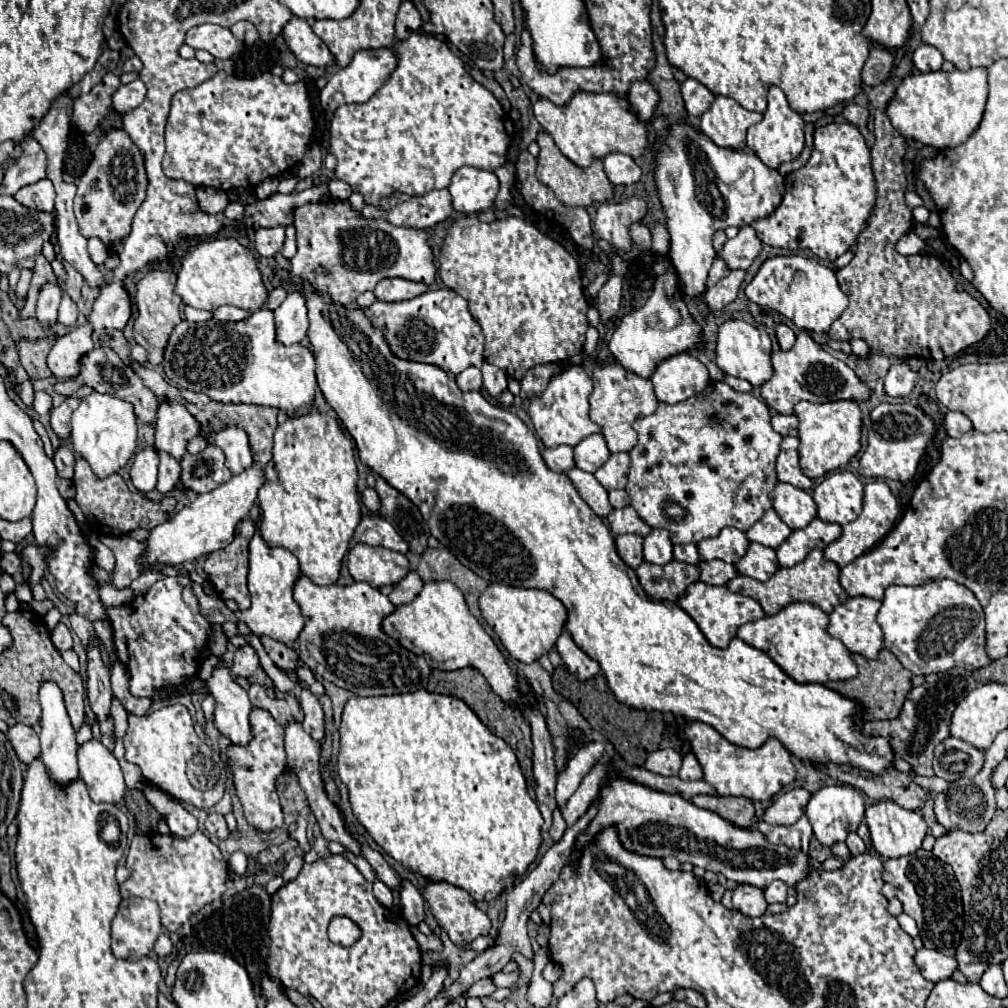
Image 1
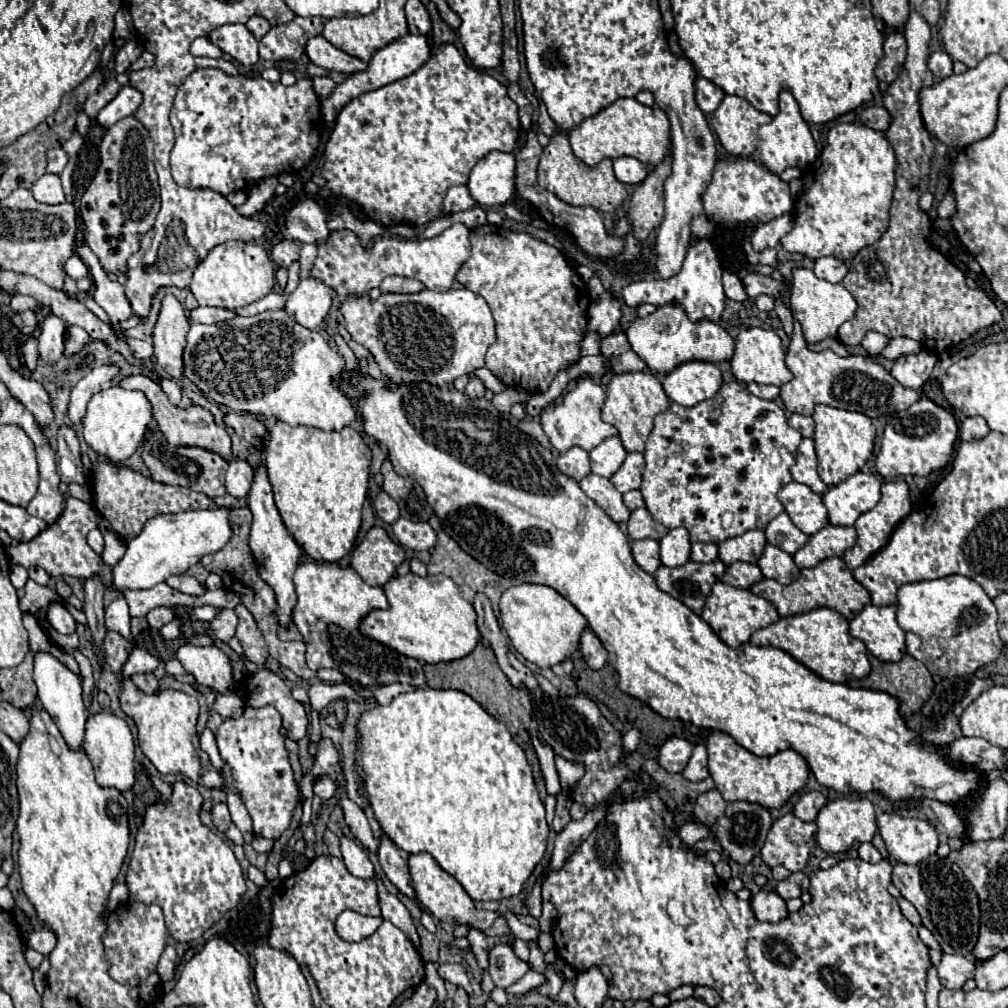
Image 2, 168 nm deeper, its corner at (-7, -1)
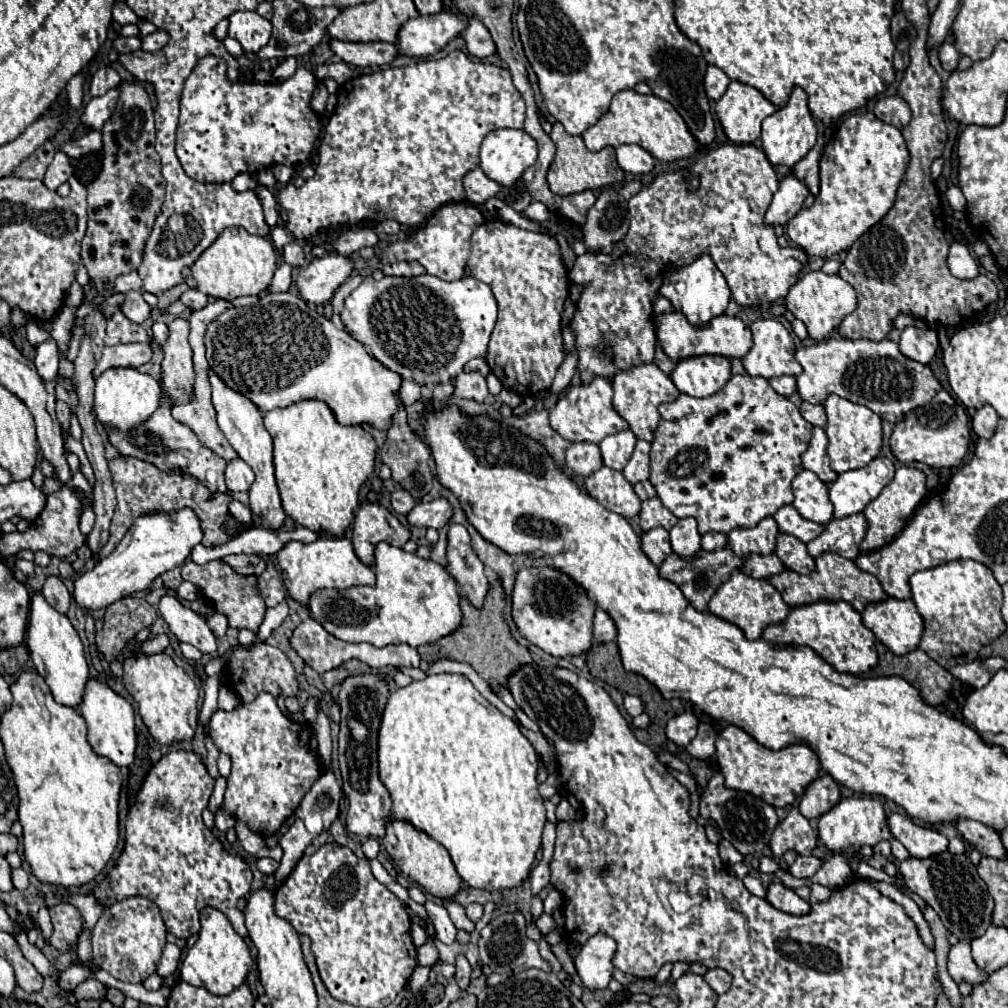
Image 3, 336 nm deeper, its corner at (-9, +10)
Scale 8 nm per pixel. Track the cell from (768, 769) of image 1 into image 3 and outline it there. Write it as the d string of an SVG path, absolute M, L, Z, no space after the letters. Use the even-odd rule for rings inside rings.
M727 725L717 735L717 763L719 771L725 777L725 785L729 789L745 791L755 797L761 797L773 807L787 807L795 803L797 797L805 793L811 781L819 777L821 763L815 751L811 751L807 745L789 745L785 749L773 751L763 745L759 745L753 737L749 737L743 729L735 725Z

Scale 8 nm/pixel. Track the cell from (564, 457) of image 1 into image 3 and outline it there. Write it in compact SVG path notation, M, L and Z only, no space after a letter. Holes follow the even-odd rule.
M573 443L567 449L567 467L577 477L589 477L603 467L599 445L595 443Z

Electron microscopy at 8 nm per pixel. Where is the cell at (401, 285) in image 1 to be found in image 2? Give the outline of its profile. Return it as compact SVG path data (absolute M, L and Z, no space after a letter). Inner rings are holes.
M387 276L379 290L381 294L415 294L421 292L425 286L419 280L413 278L401 278L401 276Z

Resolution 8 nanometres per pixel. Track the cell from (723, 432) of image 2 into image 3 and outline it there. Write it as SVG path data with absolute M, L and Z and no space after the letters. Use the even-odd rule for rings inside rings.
M733 375L729 379L729 383L713 393L711 397L705 399L697 399L697 397L689 397L689 395L679 395L673 403L661 403L659 405L659 413L661 413L661 423L655 431L655 441L651 445L651 477L649 481L653 483L653 487L657 489L657 495L661 499L661 503L679 519L683 517L695 517L699 523L699 533L711 533L711 531L719 531L719 533L729 533L737 527L755 527L763 517L775 515L779 507L793 503L793 491L791 491L791 481L795 479L795 475L799 475L803 471L801 465L801 453L807 449L809 439L811 439L811 429L813 425L809 421L803 419L803 415L799 413L797 405L791 403L787 397L779 395L767 379L763 377L751 377L751 375Z

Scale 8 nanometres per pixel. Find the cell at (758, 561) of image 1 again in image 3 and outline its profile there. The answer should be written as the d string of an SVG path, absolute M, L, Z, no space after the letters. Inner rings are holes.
M779 533L775 555L785 563L787 569L807 575L815 569L815 559L807 553L807 545L793 535Z

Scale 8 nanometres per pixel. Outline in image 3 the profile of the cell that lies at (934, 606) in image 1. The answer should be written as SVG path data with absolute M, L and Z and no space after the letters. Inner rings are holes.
M957 559L917 571L911 577L911 591L917 611L925 621L919 647L945 669L975 659L983 645L989 645L1007 629L1001 617L1001 585L995 581L991 569L979 561Z

